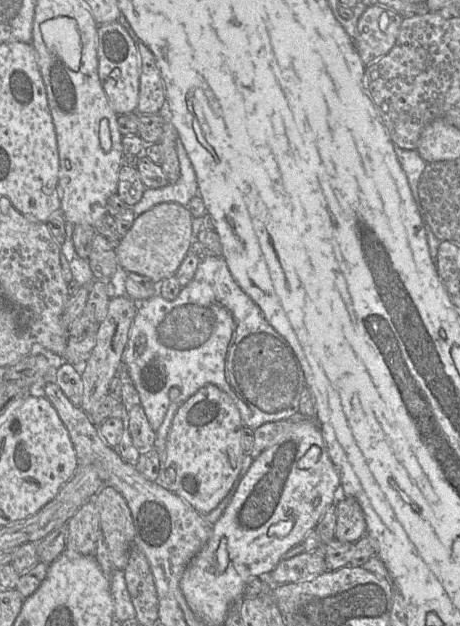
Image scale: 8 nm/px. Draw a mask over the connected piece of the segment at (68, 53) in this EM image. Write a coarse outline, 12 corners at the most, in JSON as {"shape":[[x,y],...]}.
{"shape":[[59,16],[40,30],[47,48],[78,71],[82,43],[76,21]]}

